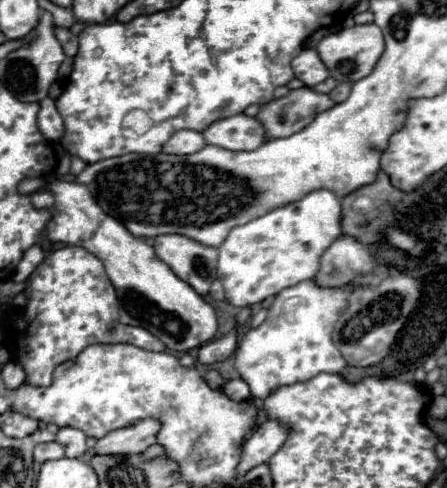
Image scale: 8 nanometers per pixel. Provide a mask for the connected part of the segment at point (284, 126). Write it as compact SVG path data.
M310 88L290 90L288 96L270 100L260 106L256 120L264 126L264 136L292 136L294 132L308 126L316 114L332 108L334 102L326 94L318 94Z

